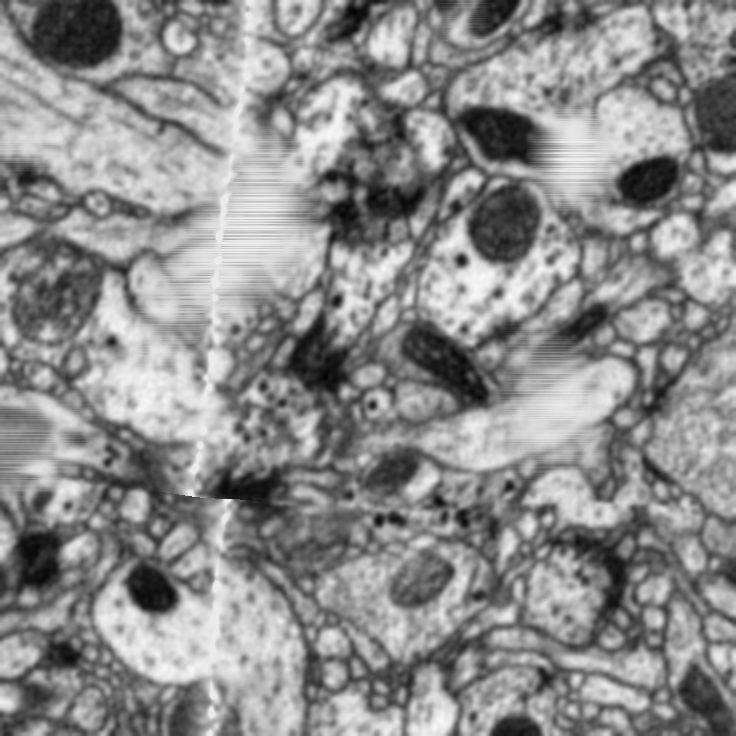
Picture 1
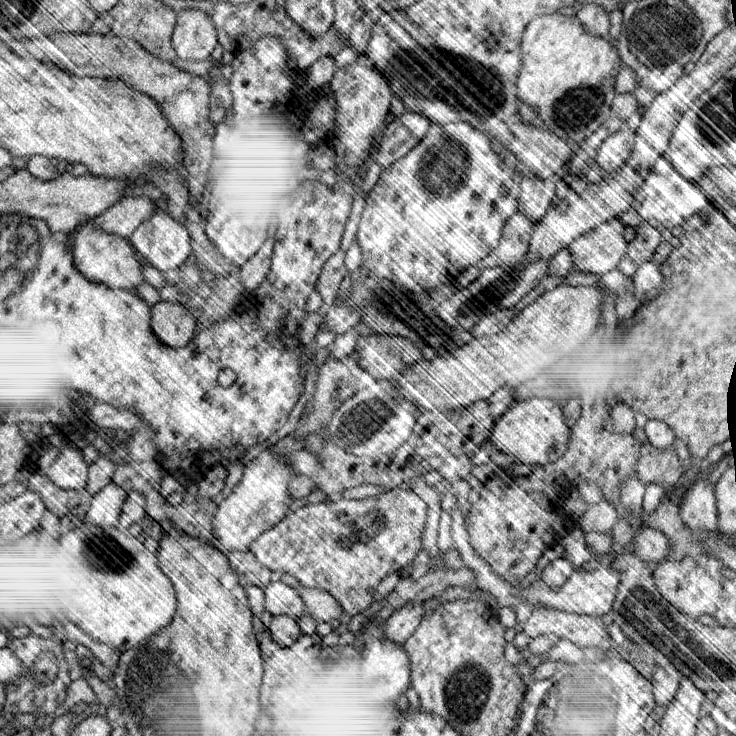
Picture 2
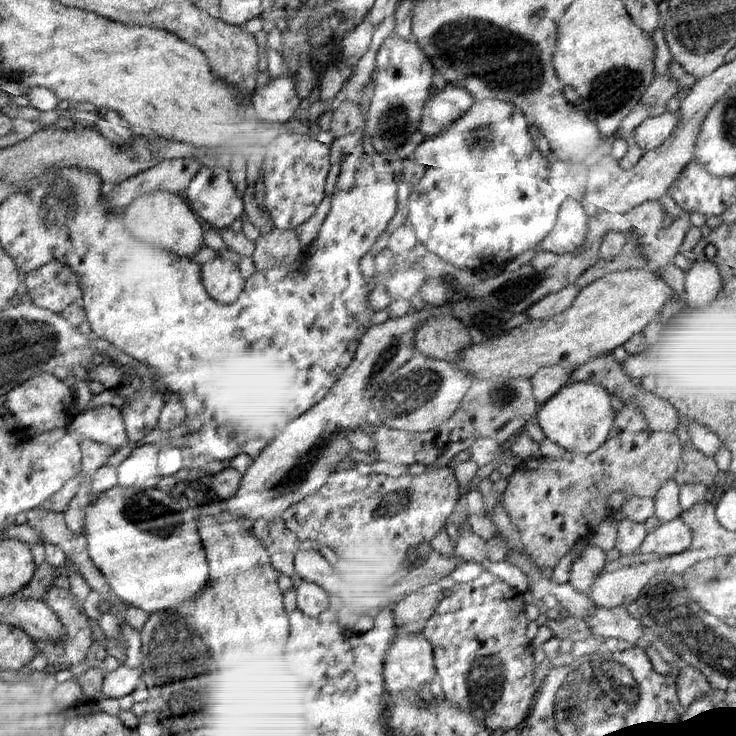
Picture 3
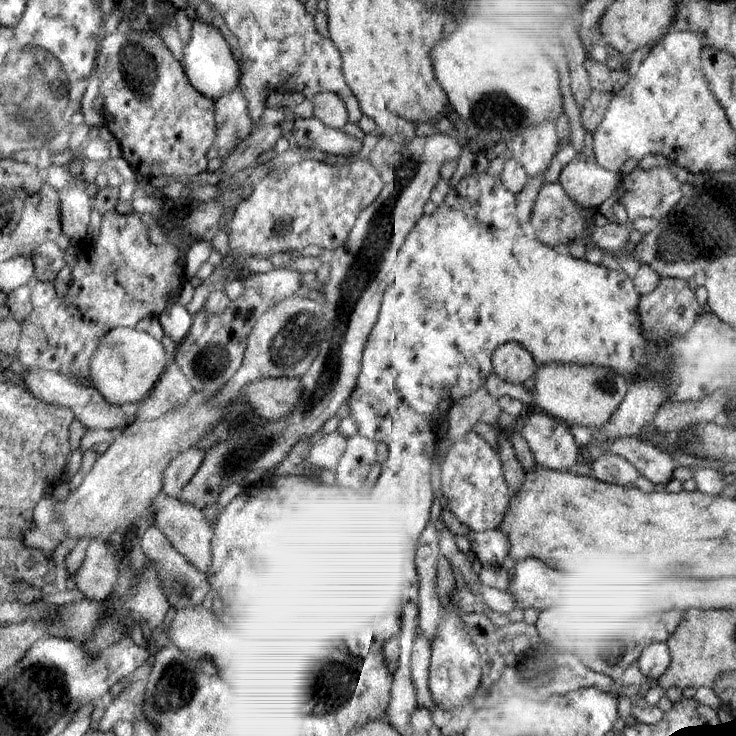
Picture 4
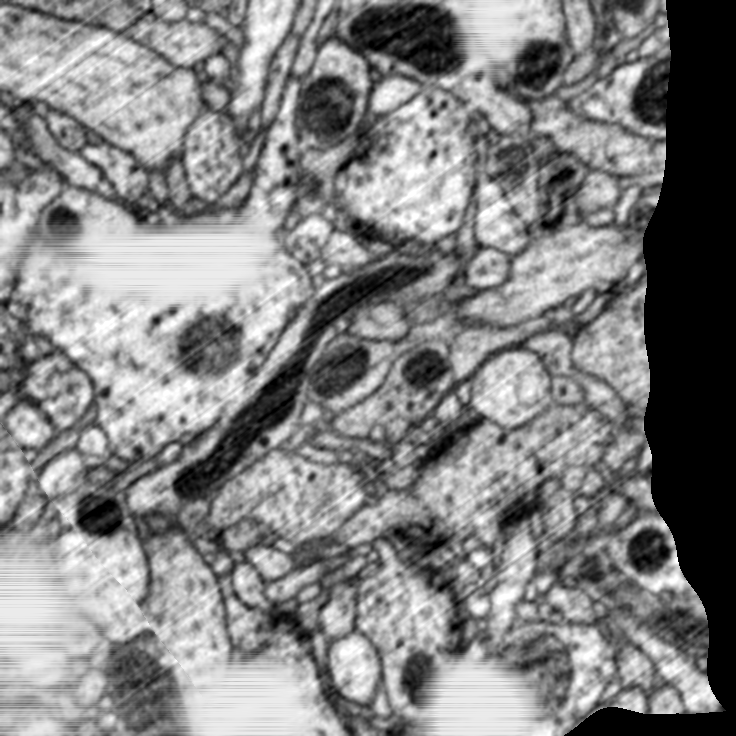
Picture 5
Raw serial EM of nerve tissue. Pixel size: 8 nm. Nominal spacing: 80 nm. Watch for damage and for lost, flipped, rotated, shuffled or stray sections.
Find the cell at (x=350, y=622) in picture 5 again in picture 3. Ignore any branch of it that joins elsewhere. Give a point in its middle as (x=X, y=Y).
(x=412, y=614)

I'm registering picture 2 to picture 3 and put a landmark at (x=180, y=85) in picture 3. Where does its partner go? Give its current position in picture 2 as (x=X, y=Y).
(x=142, y=132)

